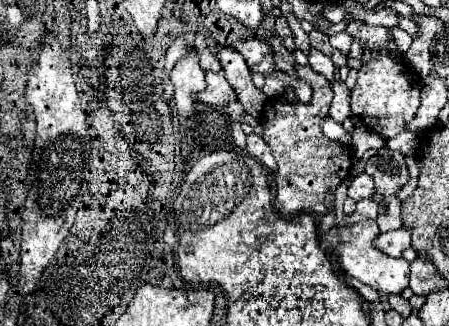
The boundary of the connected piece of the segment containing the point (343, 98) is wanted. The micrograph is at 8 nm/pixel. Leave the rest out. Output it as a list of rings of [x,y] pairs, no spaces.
[[[333,81],[331,83],[333,87],[333,103],[329,107],[329,117],[335,119],[337,123],[343,123],[349,115],[351,115],[351,109],[349,109],[349,89],[345,87],[343,81]]]

